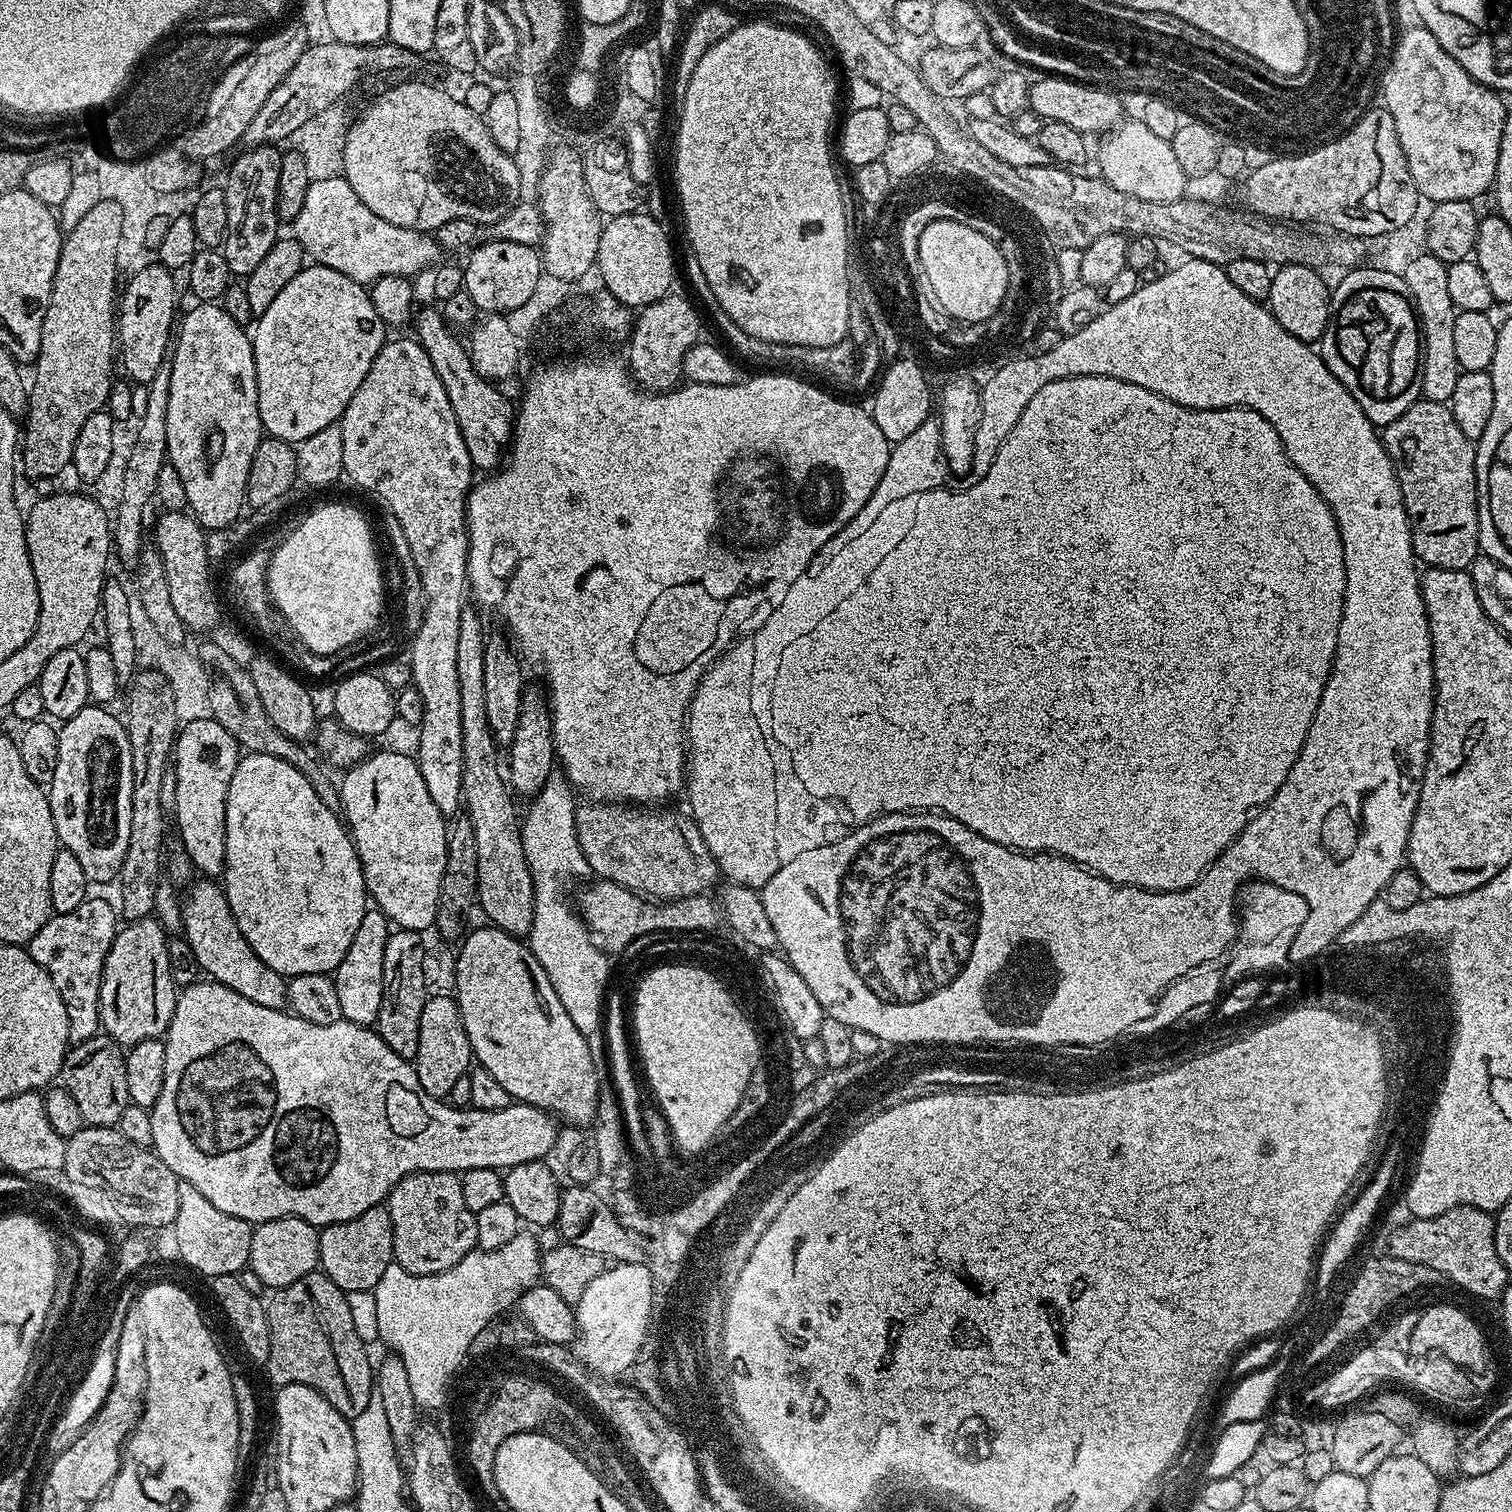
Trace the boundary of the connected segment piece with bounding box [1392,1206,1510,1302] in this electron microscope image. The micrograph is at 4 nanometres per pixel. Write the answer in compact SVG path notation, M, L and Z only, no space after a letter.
M1474 1206L1441 1216L1440 1220L1428 1224L1414 1224L1409 1230L1400 1232L1392 1244L1397 1256L1430 1263L1444 1268L1453 1276L1454 1285L1480 1300L1499 1301L1504 1288L1510 1282L1510 1273L1498 1258L1496 1249L1496 1221L1493 1213L1483 1212Z

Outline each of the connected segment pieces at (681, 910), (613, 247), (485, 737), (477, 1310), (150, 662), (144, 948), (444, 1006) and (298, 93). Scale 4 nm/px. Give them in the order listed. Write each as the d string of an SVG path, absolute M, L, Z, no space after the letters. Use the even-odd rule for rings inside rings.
M596 878L593 881L593 884L580 896L578 912L605 953L623 953L628 944L643 936L708 934L711 928L722 924L722 909L713 897L711 900L711 895L701 894L657 902L609 880Z
M647 211L631 212L621 216L613 216L601 227L598 254L596 255L595 271L600 271L600 280L605 284L607 295L612 296L618 303L629 310L645 308L647 304L658 302L662 297L669 295L672 284L672 275L678 268L678 260L672 257L672 240L668 237L665 225Z
M465 606L458 622L458 695L462 698L462 804L472 819L474 839L477 842L478 906L488 915L489 925L501 928L511 936L527 937L534 918L536 886L524 847L520 841L521 817L512 805L513 793L502 775L502 764L496 761L498 745L486 722L486 689L482 682L486 631L480 621L481 613L475 607Z
M522 1230L501 1249L494 1251L473 1249L473 1252L462 1258L457 1265L438 1275L416 1276L395 1262L386 1268L378 1280L378 1286L373 1289L379 1339L383 1343L386 1342L391 1347L390 1350L404 1362L414 1400L419 1409L436 1410L445 1404L447 1396L449 1399L455 1376L459 1373L478 1332L505 1313L502 1311L506 1308L511 1305L513 1307L521 1292L541 1281L541 1257L542 1251L537 1237L531 1231Z
M135 588L128 589L129 619L133 627L134 644L137 653L137 663L141 669L153 668L162 673L173 683L178 684L182 679L182 688L179 687L179 695L182 703L178 708L178 718L181 723L202 720L206 716L206 681L203 664L198 656L192 651L186 650L185 645L170 644L162 638L155 625L151 623L147 611L143 607L143 601L139 598ZM186 701L186 703L184 703Z
M156 918L125 923L117 931L102 970L101 1029L121 1046L163 1037L172 1021L177 995L174 978L170 978L168 936L163 926Z
M429 996L422 1006L422 1022L418 1026L418 1054L414 1061L422 1090L426 1090L426 1094L431 1096L447 1098L454 1082L467 1076L473 1064L470 1038L466 1034L464 1019L455 999L451 996Z
M329 39L329 44L316 44L305 48L302 58L298 58L298 62L294 62L294 70L290 70L290 74L286 74L286 78L282 78L282 82L278 82L278 86L274 86L274 90L270 93L270 98L266 98L266 102L262 102L262 110L258 110L258 114L254 114L254 122L250 122L250 126L246 130L243 143L248 148L258 148L261 146L276 146L281 142L287 141L294 134L294 130L298 130L298 126L302 126L310 118L314 118L314 114L322 114L322 110L327 108L335 108L341 103L340 99L359 82L363 76L376 76L387 74L390 71L406 71L411 73L414 68L420 64L421 57L417 53L406 50L402 46L391 42L383 42L368 45L346 45L340 44L335 39Z

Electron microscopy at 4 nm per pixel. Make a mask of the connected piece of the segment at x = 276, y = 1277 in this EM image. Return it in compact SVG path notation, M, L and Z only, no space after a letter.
M283 1216L253 1227L248 1268L258 1274L265 1289L285 1288L290 1282L298 1282L298 1278L317 1271L319 1262L320 1233L317 1225L297 1216Z

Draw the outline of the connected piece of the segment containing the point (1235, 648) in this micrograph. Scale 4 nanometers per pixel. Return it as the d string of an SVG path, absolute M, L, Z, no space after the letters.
M1071 376L1071 377L1070 377L1070 378L1062 378L1062 379L1061 379L1061 380L1059 380L1059 381L1058 381L1058 382L1050 382L1050 386L1042 386L1042 390L1038 390L1038 394L1034 394L1034 398L1030 398L1030 403L1028 403L1028 404L1027 404L1027 405L1026 405L1026 410L1022 410L1022 418L1018 418L1018 422L1017 422L1017 424L1015 424L1015 426L1014 426L1014 430L1010 430L1010 434L1006 434L1006 442L1002 442L1002 446L1001 446L1001 447L1000 447L1000 448L999 448L999 450L998 450L998 451L996 451L996 457L994 457L994 458L993 458L993 459L992 459L992 461L991 461L991 462L990 462L990 466L989 466L989 467L988 467L988 469L987 469L987 470L986 470L986 474L985 474L985 475L984 475L984 476L982 476L982 477L979 477L979 478L976 478L976 479L973 479L973 481L974 481L974 482L973 482L973 484L972 484L972 485L970 485L970 486L969 486L969 488L960 488L960 489L958 489L958 490L957 490L957 492L951 492L951 490L950 490L950 488L951 488L951 487L948 487L948 486L945 486L945 487L942 487L942 488L935 488L935 489L934 489L934 490L926 490L926 491L925 491L925 492L923 492L923 493L922 493L922 494L909 494L909 495L908 495L908 497L907 497L907 498L897 498L897 500L895 500L895 502L890 502L890 506L886 506L886 507L885 507L885 508L883 508L883 509L882 509L882 510L881 510L881 512L879 512L879 513L878 513L878 514L874 514L874 518L870 518L870 519L868 519L868 520L866 520L866 521L865 521L865 522L860 522L860 523L857 523L857 524L856 524L856 525L855 525L855 528L856 528L856 527L857 527L857 528L856 528L856 533L854 533L854 534L853 534L853 536L848 536L848 535L845 535L845 536L844 536L844 537L843 537L843 539L841 539L841 540L840 540L840 541L839 541L839 543L837 543L837 544L836 544L836 545L835 545L835 546L832 546L832 547L829 547L829 548L828 548L828 549L827 549L827 552L826 552L826 555L825 555L825 556L824 556L824 557L823 557L823 559L824 559L824 558L825 558L825 560L824 560L824 561L822 561L822 562L821 562L821 564L820 564L820 561L819 561L819 563L817 563L817 564L816 564L816 565L815 565L815 566L813 566L813 567L811 567L811 568L809 568L809 569L808 569L808 571L807 571L807 573L806 573L806 574L805 574L805 575L802 575L802 576L800 576L800 577L799 577L799 578L798 578L798 582L797 582L797 583L796 583L796 584L795 584L795 585L794 585L794 586L790 586L790 590L789 590L789 591L788 591L788 598L787 598L787 599L786 599L786 600L783 600L783 602L782 602L782 603L781 603L781 604L779 604L779 605L778 605L778 607L777 607L777 608L776 608L776 609L775 609L775 612L774 612L774 614L773 614L773 615L771 615L771 616L769 616L769 618L768 618L768 620L767 620L767 622L766 622L766 623L765 623L765 624L764 624L764 627L763 627L763 629L762 629L762 630L757 630L757 631L755 631L755 632L753 632L753 633L751 633L751 636L750 636L750 638L741 638L741 639L739 639L739 640L737 640L737 641L735 641L735 643L733 643L733 644L732 644L732 645L731 645L731 647L729 647L729 649L728 649L728 651L727 651L727 652L725 652L725 653L724 653L724 655L723 655L723 656L721 656L721 657L720 657L720 659L719 659L719 660L716 660L716 661L715 661L715 662L714 662L714 663L713 663L713 664L712 664L712 667L711 667L711 668L709 668L709 669L708 669L708 671L707 671L707 672L705 672L705 673L704 673L704 676L703 676L703 678L701 678L701 679L700 679L700 685L698 685L698 686L697 686L697 688L696 688L696 693L694 693L694 694L693 694L693 696L692 696L692 701L691 701L691 702L690 702L690 703L689 703L689 704L688 704L688 719L687 719L687 721L686 721L686 796L687 796L687 792L688 792L688 804L689 804L689 806L690 806L690 807L692 807L692 812L691 812L691 811L690 811L690 816L691 816L691 819L693 819L693 820L695 820L695 821L696 821L696 825L697 825L697 826L698 826L698 830L699 830L699 831L700 831L700 833L701 833L701 834L702 834L702 838L703 838L703 839L704 839L704 841L705 841L705 842L706 842L706 846L707 846L707 847L708 847L708 849L709 849L709 850L710 850L710 854L711 854L711 855L712 855L712 857L713 857L713 858L714 858L714 862L715 862L715 863L716 863L716 865L717 865L717 866L718 866L718 867L720 867L720 871L721 871L721 873L723 873L723 875L724 875L724 876L725 876L725 877L726 877L726 876L727 876L727 875L728 875L728 876L729 876L729 878L730 878L730 879L729 879L729 881L731 881L731 883L732 883L732 884L741 884L741 885L742 885L742 886L743 886L743 888L754 888L754 889L757 889L757 890L759 890L759 889L761 889L761 888L763 888L763 887L764 887L764 884L765 884L765 883L766 883L766 882L770 882L770 878L774 878L774 874L778 874L778 870L779 870L779 869L780 869L780 868L781 868L781 867L782 867L782 866L786 866L786 862L794 862L794 858L798 858L798 854L806 854L806 850L814 850L814 849L815 849L815 848L817 848L817 847L818 847L818 846L826 846L826 845L827 845L827 844L833 844L833 843L834 843L834 842L838 842L838 841L839 841L839 840L840 840L840 839L842 839L842 838L843 838L843 836L845 836L845 835L846 835L846 834L850 834L850 833L851 833L851 832L852 832L852 831L853 831L853 830L855 830L855 828L861 828L861 826L863 826L863 825L864 825L864 823L865 823L865 822L866 822L866 821L868 821L868 820L870 820L870 819L872 819L872 817L874 817L874 816L879 816L879 815L881 815L881 814L883 814L883 813L885 813L885 812L914 812L914 811L917 811L917 810L935 810L935 811L937 811L937 812L939 812L939 813L941 813L941 814L943 814L943 815L946 815L946 816L949 816L949 817L950 817L950 818L954 818L954 819L955 819L955 820L957 820L957 821L958 821L958 822L962 822L962 823L963 823L963 824L964 824L964 825L966 825L966 827L968 827L968 828L969 828L969 829L970 829L970 830L974 830L974 831L975 831L975 832L977 832L977 833L978 833L978 834L982 834L982 838L990 838L990 842L998 842L998 843L999 843L999 844L1001 844L1001 845L1002 845L1002 846L1006 846L1006 847L1007 847L1007 848L1010 848L1010 849L1013 849L1013 850L1015 850L1015 851L1017 851L1017 852L1027 852L1027 853L1029 853L1029 854L1051 854L1051 855L1053 855L1053 856L1065 856L1065 857L1066 857L1066 859L1067 859L1067 860L1072 860L1072 861L1073 861L1073 862L1074 862L1074 863L1075 863L1075 864L1079 864L1079 865L1080 865L1080 867L1082 867L1082 868L1087 868L1087 869L1088 869L1088 871L1089 871L1089 872L1094 872L1094 873L1096 873L1096 875L1097 875L1097 876L1101 876L1101 877L1102 877L1102 878L1106 878L1106 879L1107 879L1107 880L1109 880L1109 881L1110 881L1110 882L1111 882L1111 884L1128 884L1128 885L1129 885L1129 886L1130 886L1130 887L1131 887L1131 888L1145 888L1145 890L1146 890L1146 891L1147 891L1147 892L1177 892L1177 891L1178 891L1178 890L1182 890L1182 889L1183 889L1183 888L1188 888L1188 887L1190 887L1190 886L1191 886L1191 884L1197 884L1197 883L1198 883L1198 882L1199 882L1199 880L1201 880L1201 878L1203 878L1203 876L1204 876L1204 872L1205 872L1205 871L1206 871L1206 870L1207 870L1207 869L1208 869L1208 868L1209 868L1209 866L1211 866L1211 865L1212 865L1212 863L1213 863L1213 862L1214 862L1214 861L1215 861L1215 860L1217 860L1217 858L1219 858L1219 857L1220 857L1220 856L1221 856L1221 854L1222 854L1222 853L1223 853L1223 852L1224 852L1224 851L1225 851L1225 850L1227 850L1227 848L1229 848L1229 846L1231 846L1231 845L1232 845L1232 843L1234 843L1234 841L1236 841L1236 839L1237 839L1237 838L1238 838L1238 834L1239 834L1239 833L1240 833L1240 832L1241 832L1241 831L1242 831L1242 829L1244 829L1244 827L1245 827L1245 826L1246 826L1246 825L1247 825L1247 824L1248 824L1248 823L1249 823L1249 822L1251 822L1251 821L1252 821L1252 817L1253 817L1253 816L1255 816L1255 815L1256 815L1256 813L1257 813L1257 812L1259 812L1259 811L1260 811L1260 809L1261 809L1261 808L1263 808L1263 807L1264 807L1264 805L1266 805L1266 804L1268 804L1268 803L1269 803L1269 802L1270 802L1270 798L1274 798L1274 794L1278 794L1278 786L1282 786L1282 782L1286 782L1286 774L1290 774L1290 766L1294 766L1294 762L1295 762L1295 761L1296 761L1296 759L1297 759L1297 758L1298 758L1298 754L1299 754L1299 753L1300 753L1300 751L1301 751L1301 750L1302 750L1302 746L1303 746L1303 745L1304 745L1304 743L1305 743L1305 742L1306 742L1306 734L1307 734L1307 733L1308 733L1308 731L1309 731L1309 730L1310 730L1310 726L1311 726L1311 725L1312 725L1312 723L1313 723L1313 722L1314 722L1314 718L1315 718L1315 717L1316 717L1316 711L1317 711L1317 710L1318 710L1318 702L1322 702L1322 690L1323 690L1323 689L1324 689L1324 687L1325 687L1325 686L1326 686L1326 682L1327 682L1327 681L1328 681L1328 675L1329 675L1329 674L1330 674L1330 673L1332 673L1332 659L1333 659L1333 658L1334 658L1334 654L1335 654L1335 653L1336 653L1336 647L1337 647L1337 646L1338 646L1338 626L1339 626L1339 625L1340 625L1340 623L1341 623L1341 622L1342 622L1342 610L1343 610L1343 609L1344 609L1344 595L1345 595L1345 594L1346 594L1346 562L1345 562L1345 561L1344 561L1344 555L1343 555L1343 554L1342 554L1342 538L1341 538L1341 537L1340 537L1340 531L1339 531L1339 530L1338 530L1338 522L1337 522L1337 521L1336 521L1336 519L1335 519L1335 518L1334 518L1334 514L1333 514L1333 513L1332 513L1332 511L1331 511L1331 510L1330 510L1330 506L1329 506L1329 505L1328 505L1328 503L1327 503L1327 502L1325 502L1325 500L1324 500L1324 499L1323 499L1323 498L1322 498L1322 494L1318 494L1318 490L1314 490L1314 486L1313 486L1313 485L1312 485L1312 484L1311 484L1311 483L1310 483L1310 481L1308 481L1308 479L1307 479L1307 478L1306 478L1306 474L1302 474L1302 470L1298 470L1298 466L1294 466L1294 462L1290 462L1290 458L1289 458L1289 457L1288 457L1288 455L1287 455L1287 454L1286 454L1286 450L1285 450L1285 449L1284 449L1284 447L1283 447L1283 446L1282 446L1282 442L1281 442L1281 441L1280 441L1280 439L1279 439L1279 438L1278 438L1278 430L1274 430L1274 426L1270 426L1270 422L1266 422L1266 418L1262 418L1262 414L1258 414L1258 413L1257 413L1257 412L1255 412L1255 411L1254 411L1254 410L1250 410L1250 409L1249 409L1249 408L1215 408L1215 409L1214 409L1214 410L1194 410L1194 409L1193 409L1193 408L1187 408L1187 407L1186 407L1186 406L1178 406L1178 402L1170 402L1170 401L1169 401L1169 400L1167 400L1167 399L1166 399L1166 398L1162 398L1162 397L1161 397L1161 396L1159 396L1159 395L1158 395L1158 394L1154 394L1154 393L1153 393L1153 392L1151 392L1151 391L1150 391L1150 390L1146 390L1146 389L1145 389L1145 388L1143 388L1143 387L1142 387L1142 386L1134 386L1134 385L1133 385L1133 384L1131 384L1131 383L1130 383L1130 382L1122 382L1122 381L1121 381L1121 380L1119 380L1119 379L1118 379L1118 378L1110 378L1110 377L1109 377L1109 376Z

